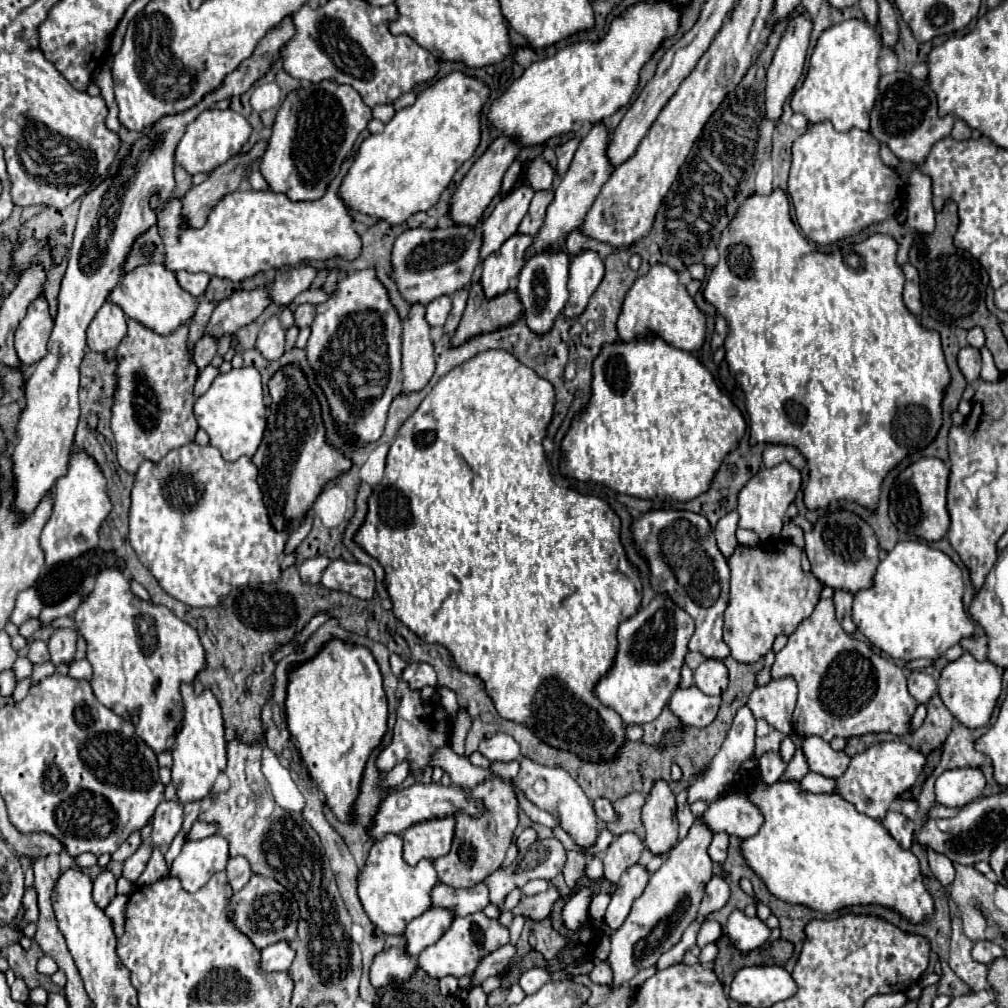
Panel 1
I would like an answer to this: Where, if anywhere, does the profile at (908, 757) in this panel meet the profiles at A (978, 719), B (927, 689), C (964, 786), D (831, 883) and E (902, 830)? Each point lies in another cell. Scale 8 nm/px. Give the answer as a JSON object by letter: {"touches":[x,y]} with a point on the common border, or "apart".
{"A":"apart","B":"apart","C":"apart","D":{"touches":[854,806]},"E":{"touches":[885,814]}}

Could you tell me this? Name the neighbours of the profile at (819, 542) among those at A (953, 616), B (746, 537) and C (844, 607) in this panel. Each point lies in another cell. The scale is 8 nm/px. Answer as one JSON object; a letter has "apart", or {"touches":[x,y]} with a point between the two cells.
{"A":{"touches":[872,575]},"B":"apart","C":{"touches":[845,590]}}

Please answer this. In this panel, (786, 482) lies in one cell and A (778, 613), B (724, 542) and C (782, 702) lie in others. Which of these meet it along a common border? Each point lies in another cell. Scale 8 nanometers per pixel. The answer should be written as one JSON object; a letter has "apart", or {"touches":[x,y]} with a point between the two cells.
{"A":{"touches":[769,541]},"B":{"touches":[738,516]},"C":"apart"}

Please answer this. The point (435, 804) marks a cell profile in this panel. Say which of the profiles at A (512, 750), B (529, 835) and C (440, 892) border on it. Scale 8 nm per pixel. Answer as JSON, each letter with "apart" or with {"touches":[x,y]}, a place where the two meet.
{"A":"apart","B":"apart","C":"apart"}

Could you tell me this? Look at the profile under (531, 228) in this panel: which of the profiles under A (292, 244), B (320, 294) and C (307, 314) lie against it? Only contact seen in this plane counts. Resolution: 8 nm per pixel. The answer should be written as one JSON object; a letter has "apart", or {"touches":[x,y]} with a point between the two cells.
{"A":"apart","B":"apart","C":"apart"}

